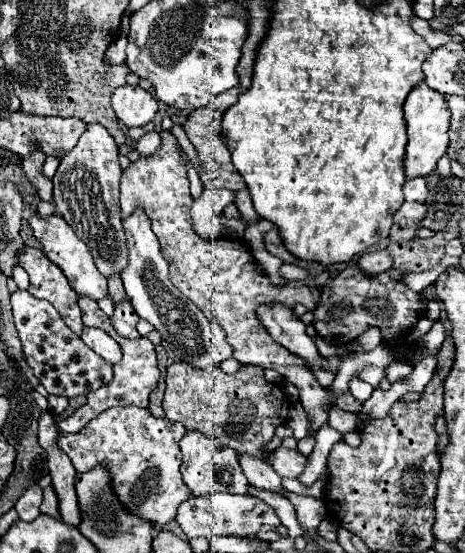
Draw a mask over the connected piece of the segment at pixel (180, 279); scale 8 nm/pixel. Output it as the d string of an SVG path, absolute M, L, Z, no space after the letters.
M159 132L161 136L161 148L151 154L151 156L141 156L137 162L131 162L129 168L123 172L121 176L121 216L127 218L135 206L141 206L143 210L147 210L147 216L151 218L153 224L153 232L161 244L161 252L163 258L169 262L169 278L175 284L175 288L185 294L205 316L211 324L219 324L225 330L225 338L229 342L229 346L233 348L233 356L237 362L241 364L255 364L261 368L269 368L275 372L281 372L301 394L301 404L307 412L309 418L309 436L315 436L315 432L327 422L327 412L331 408L331 400L329 400L329 392L315 380L315 376L303 366L303 360L297 358L295 354L289 354L289 350L285 350L283 346L279 346L269 334L267 330L263 330L261 322L255 316L255 308L259 304L269 304L269 302L281 302L289 308L293 308L295 304L305 304L307 310L315 310L315 300L313 300L313 292L301 284L301 282L287 282L285 286L273 286L269 282L269 278L257 268L257 262L253 258L253 254L249 252L247 244L239 238L233 236L223 236L215 242L201 238L191 224L191 194L189 194L189 180L187 180L187 170L185 170L185 162L179 154L179 144L175 140L175 136L171 132Z

